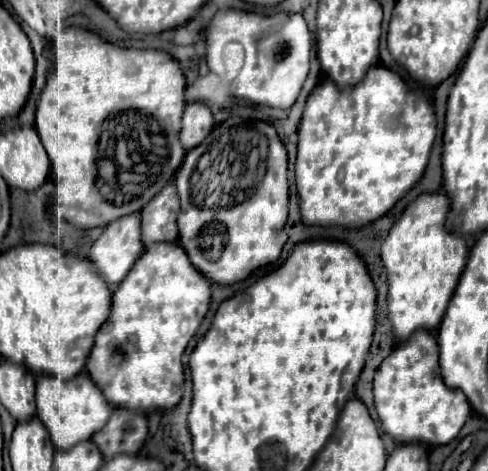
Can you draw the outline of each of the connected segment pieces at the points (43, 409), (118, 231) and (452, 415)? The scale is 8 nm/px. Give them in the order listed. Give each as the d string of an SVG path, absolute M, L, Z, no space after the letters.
M81 372L71 380L61 380L47 374L37 378L37 416L49 430L51 442L57 450L67 450L79 440L89 440L99 428L103 428L111 412L113 406L105 400L101 388L93 384L87 372Z
M131 214L105 226L103 234L91 246L89 258L95 262L97 272L107 280L107 284L117 286L141 252L141 220L139 214Z
M417 330L403 344L395 344L391 354L381 362L373 380L375 408L383 430L399 444L425 442L431 446L447 444L457 438L471 404L461 390L445 386L439 374L437 338L429 330Z

